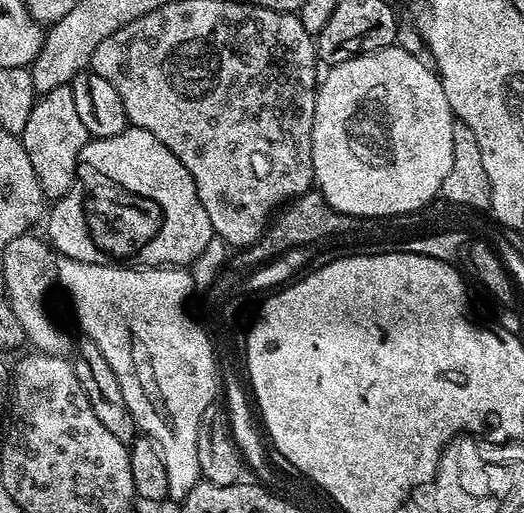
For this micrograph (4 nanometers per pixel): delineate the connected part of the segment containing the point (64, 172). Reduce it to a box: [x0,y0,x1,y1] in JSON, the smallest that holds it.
[18,86,90,198]

